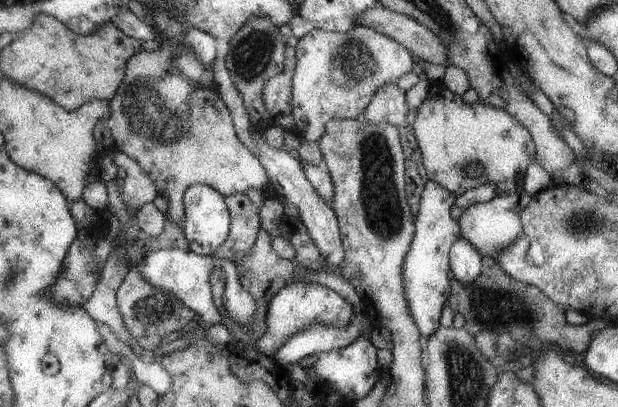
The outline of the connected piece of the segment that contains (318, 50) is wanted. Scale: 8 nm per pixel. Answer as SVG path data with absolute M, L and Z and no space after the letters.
M355 25L340 33L315 29L296 45L296 66L292 78L294 130L303 139L317 143L322 129L333 119L356 119L387 83L397 84L413 68L413 55L392 37L375 29Z

